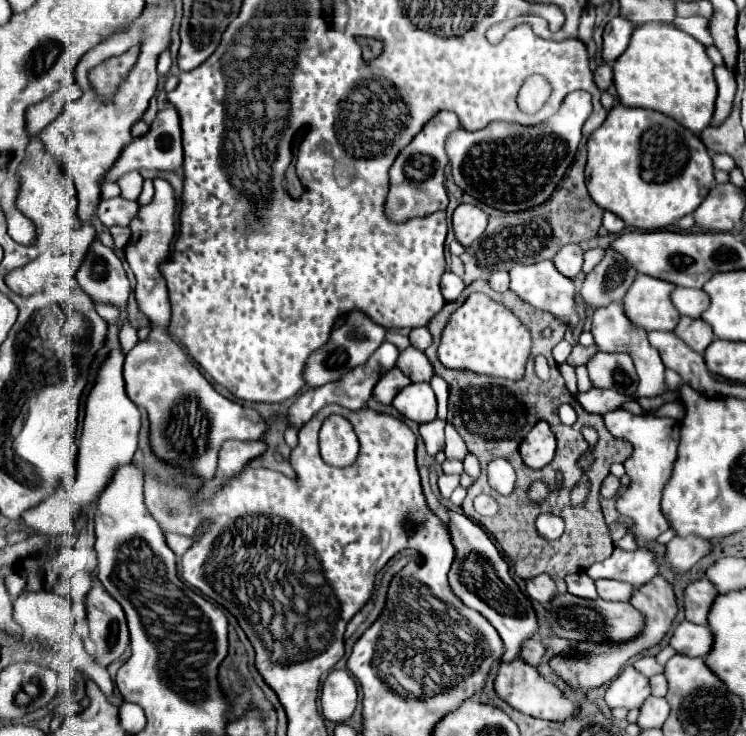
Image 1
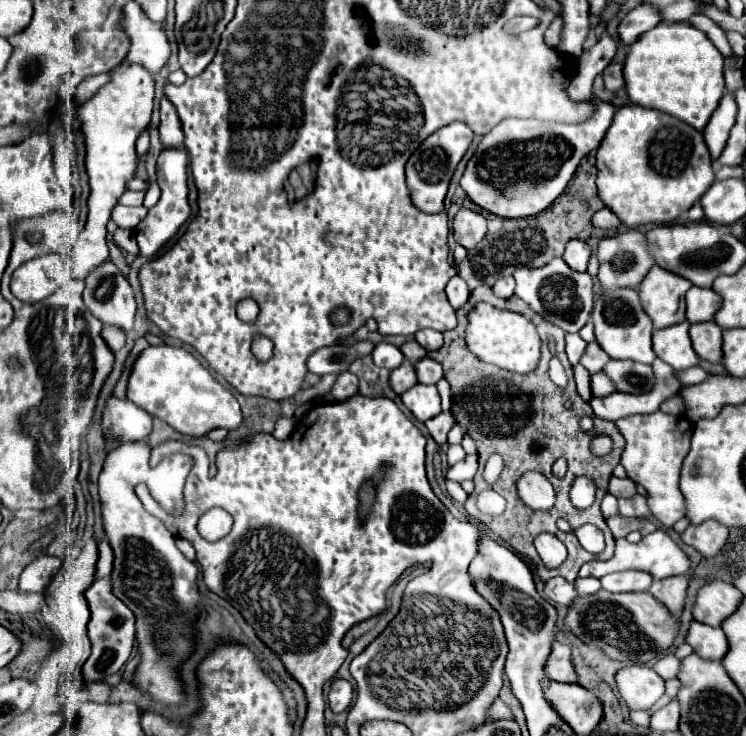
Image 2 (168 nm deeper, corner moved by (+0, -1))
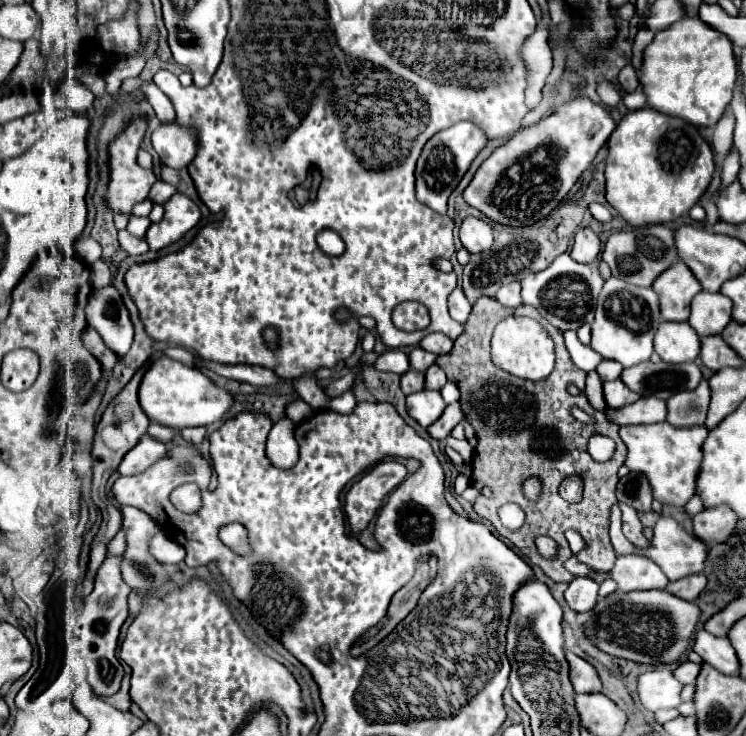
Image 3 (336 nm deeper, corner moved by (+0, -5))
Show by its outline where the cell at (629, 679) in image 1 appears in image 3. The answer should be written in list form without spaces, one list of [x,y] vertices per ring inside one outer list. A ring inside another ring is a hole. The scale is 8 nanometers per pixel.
[[[656,669],[638,677],[638,695],[646,709],[674,709],[682,703],[682,683],[672,675],[670,669]]]

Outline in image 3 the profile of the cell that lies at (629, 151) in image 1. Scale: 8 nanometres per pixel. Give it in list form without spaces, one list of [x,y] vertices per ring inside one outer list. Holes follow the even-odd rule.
[[[644,107],[626,113],[616,125],[608,139],[608,159],[606,159],[606,199],[608,203],[630,223],[630,225],[650,225],[650,223],[670,223],[688,213],[694,203],[704,195],[714,177],[714,151],[702,139],[698,129],[684,119],[670,117],[652,107]]]

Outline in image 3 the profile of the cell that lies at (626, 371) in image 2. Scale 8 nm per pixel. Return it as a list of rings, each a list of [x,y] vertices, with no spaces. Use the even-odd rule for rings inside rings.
[[[644,361],[622,371],[622,381],[640,395],[652,395],[668,399],[680,391],[692,391],[698,387],[702,371],[696,363],[652,363]]]

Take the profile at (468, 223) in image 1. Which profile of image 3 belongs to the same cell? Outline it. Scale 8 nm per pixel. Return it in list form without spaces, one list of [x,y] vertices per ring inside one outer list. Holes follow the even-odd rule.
[[[466,217],[460,225],[460,241],[470,253],[480,253],[492,247],[492,227],[476,217]]]

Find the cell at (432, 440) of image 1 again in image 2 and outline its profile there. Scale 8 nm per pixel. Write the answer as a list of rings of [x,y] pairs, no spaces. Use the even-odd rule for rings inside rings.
[[[440,413],[436,415],[434,419],[428,419],[426,421],[426,429],[428,433],[432,435],[432,439],[438,443],[438,445],[444,445],[446,443],[446,435],[448,431],[454,427],[454,417],[452,413]]]

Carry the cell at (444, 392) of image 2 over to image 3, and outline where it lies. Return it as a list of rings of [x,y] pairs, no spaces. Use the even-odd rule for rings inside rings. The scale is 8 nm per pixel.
[[[448,381],[440,393],[442,393],[442,397],[444,397],[446,403],[454,403],[454,401],[460,399],[460,389],[458,389],[456,383],[452,383],[452,381]]]

